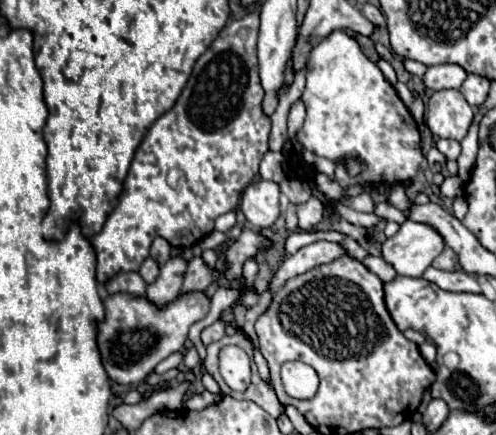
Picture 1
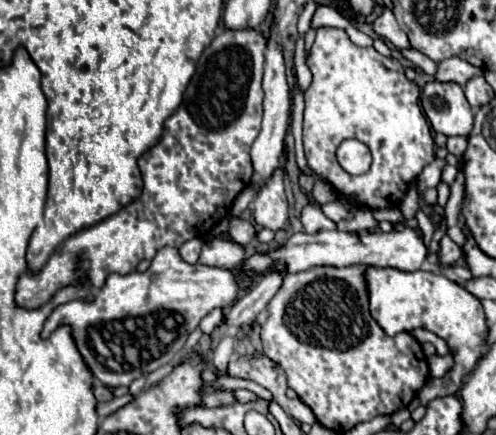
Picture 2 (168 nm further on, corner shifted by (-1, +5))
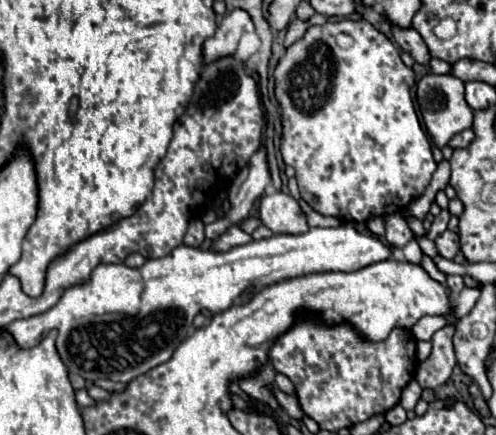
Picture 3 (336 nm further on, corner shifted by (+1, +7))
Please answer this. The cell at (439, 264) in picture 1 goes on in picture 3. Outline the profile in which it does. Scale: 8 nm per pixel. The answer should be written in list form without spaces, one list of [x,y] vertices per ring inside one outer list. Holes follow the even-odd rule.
[[[446,230],[444,234],[440,234],[440,236],[436,238],[436,250],[438,250],[438,254],[440,254],[442,258],[452,260],[452,258],[458,254],[458,250],[460,250],[460,240],[458,240],[458,236],[456,236],[454,232]]]

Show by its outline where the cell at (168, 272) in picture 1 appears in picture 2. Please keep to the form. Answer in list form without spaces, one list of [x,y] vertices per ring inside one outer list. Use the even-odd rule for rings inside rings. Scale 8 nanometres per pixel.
[[[192,238],[188,242],[184,242],[184,246],[180,246],[180,256],[186,260],[186,262],[198,262],[198,256],[200,256],[200,250],[202,250],[202,244],[204,240],[202,238]]]

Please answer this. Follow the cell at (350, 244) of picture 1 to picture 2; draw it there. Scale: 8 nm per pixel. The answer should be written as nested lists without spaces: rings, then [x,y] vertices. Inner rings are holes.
[[[306,204],[302,208],[302,216],[300,216],[302,224],[304,224],[304,230],[308,234],[314,234],[314,232],[320,232],[320,230],[336,230],[336,224],[332,220],[328,220],[320,208],[312,206],[312,204]]]

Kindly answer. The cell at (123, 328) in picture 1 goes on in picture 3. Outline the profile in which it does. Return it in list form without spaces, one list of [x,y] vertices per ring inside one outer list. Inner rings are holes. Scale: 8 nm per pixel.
[[[344,222],[338,228],[310,228],[296,236],[276,234],[224,254],[178,246],[164,258],[146,260],[142,268],[100,264],[90,282],[68,288],[48,312],[16,320],[6,330],[18,346],[30,348],[56,328],[56,348],[72,374],[88,382],[104,378],[126,384],[170,360],[178,344],[192,334],[194,316],[202,310],[224,312],[250,288],[264,288],[312,272],[354,272],[390,258],[392,246],[374,234],[362,234],[354,222]]]

